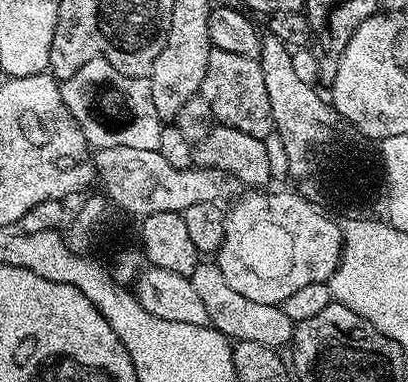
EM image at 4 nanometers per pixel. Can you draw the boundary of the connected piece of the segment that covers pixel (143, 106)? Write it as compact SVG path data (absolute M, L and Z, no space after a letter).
M97 56L83 65L74 77L62 80L61 96L69 115L79 125L86 143L99 148L133 148L157 151L163 121L152 104L147 77L131 78Z

